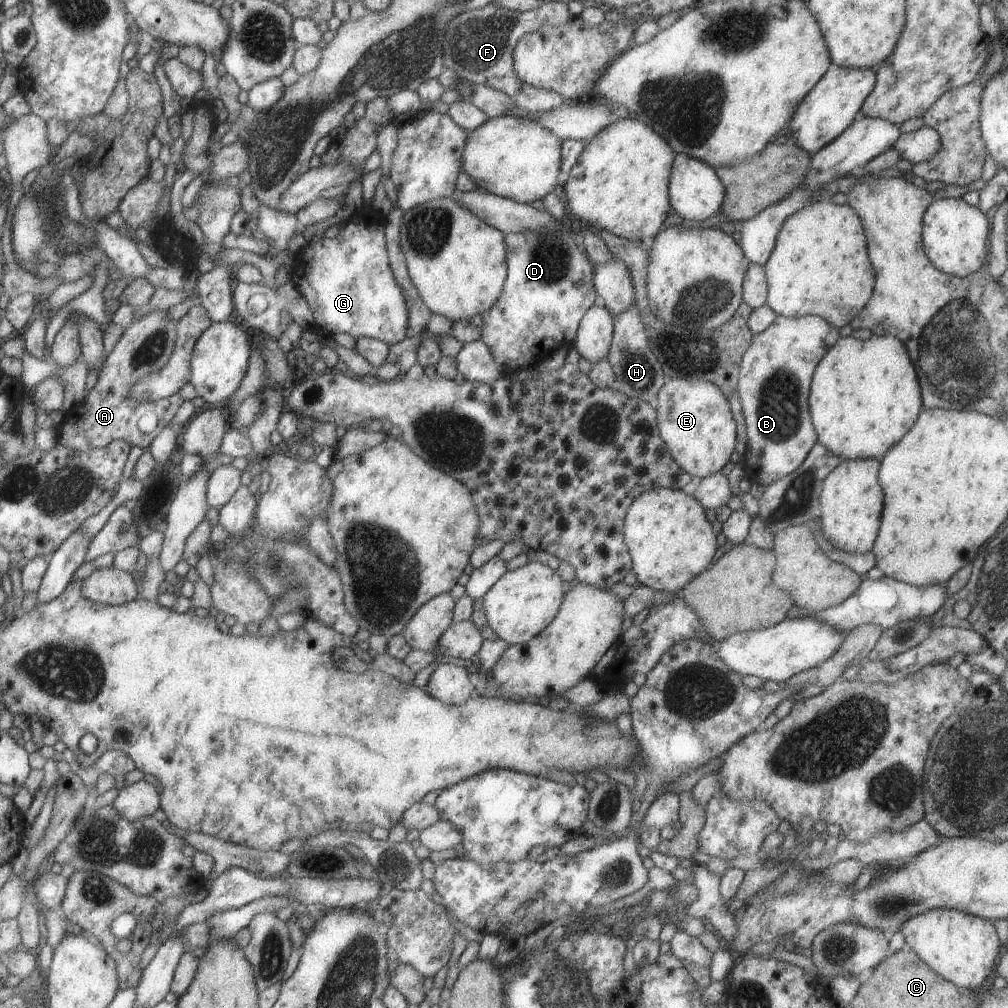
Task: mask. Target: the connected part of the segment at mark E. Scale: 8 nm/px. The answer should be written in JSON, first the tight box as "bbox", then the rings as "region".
{"bbox":[655,378,736,479],"region":[[[667,378],[655,398],[657,430],[673,462],[694,479],[719,473],[736,444],[736,424],[723,392],[707,380]]]}

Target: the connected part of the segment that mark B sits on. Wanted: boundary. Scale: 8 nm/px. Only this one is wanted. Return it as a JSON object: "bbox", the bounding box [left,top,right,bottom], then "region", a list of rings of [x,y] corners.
{"bbox":[736,315,840,486],"region":[[[777,315],[768,328],[753,336],[747,351],[742,355],[736,385],[746,428],[747,446],[742,459],[745,473],[742,474],[747,474],[751,483],[769,486],[775,480],[793,472],[805,460],[817,441],[808,408],[810,381],[819,360],[835,344],[837,338],[840,338],[838,329],[816,315],[797,318]]]}

